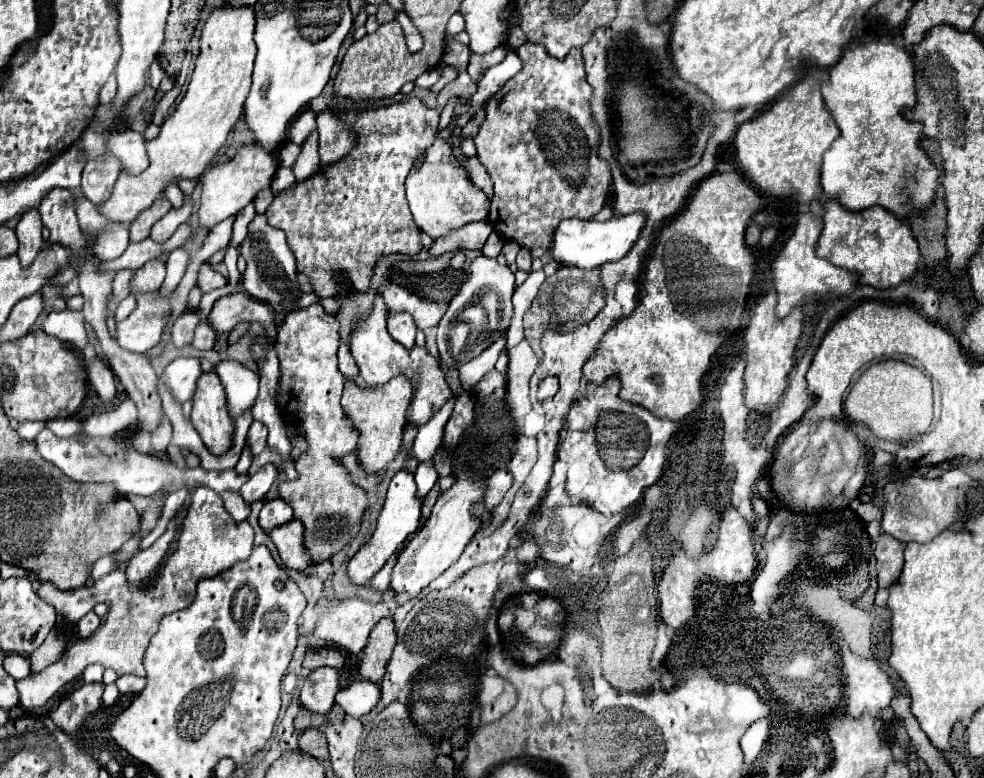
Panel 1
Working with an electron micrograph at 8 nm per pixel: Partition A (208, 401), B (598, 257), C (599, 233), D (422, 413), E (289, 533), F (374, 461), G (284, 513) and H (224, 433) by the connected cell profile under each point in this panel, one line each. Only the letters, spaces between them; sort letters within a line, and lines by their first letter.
A H
B C
D
E
F
G

